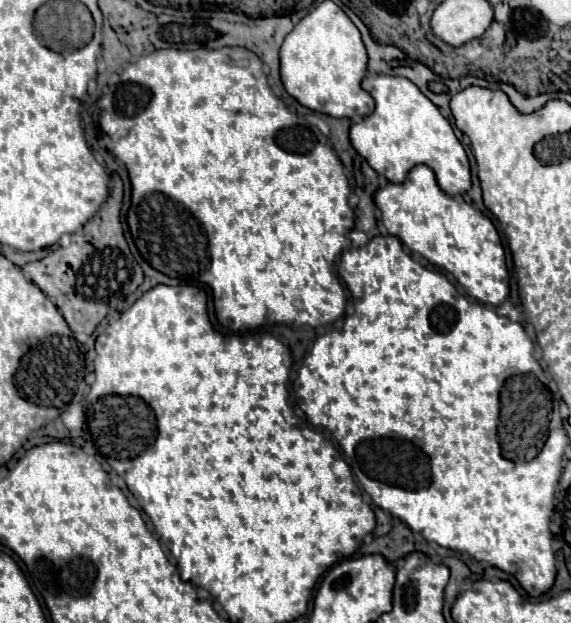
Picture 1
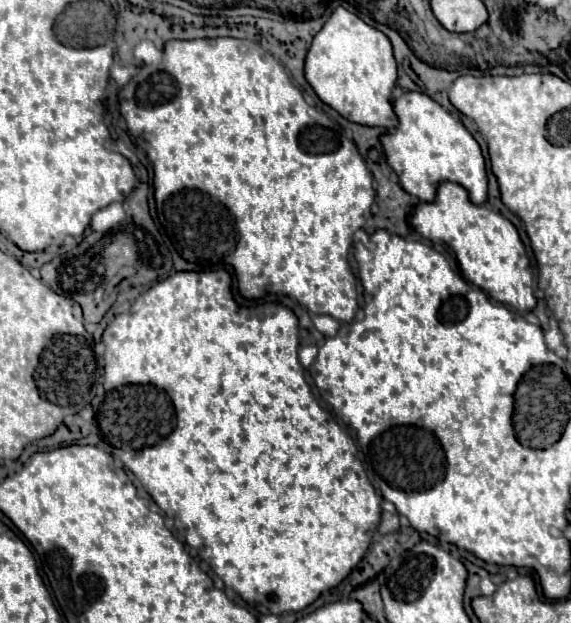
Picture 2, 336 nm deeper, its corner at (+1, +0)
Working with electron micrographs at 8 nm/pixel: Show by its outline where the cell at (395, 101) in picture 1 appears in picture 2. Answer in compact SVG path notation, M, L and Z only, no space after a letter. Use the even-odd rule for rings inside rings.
M404 91L400 97L394 97L392 107L398 125L392 133L380 135L380 143L386 163L396 171L404 191L420 201L434 201L438 183L452 181L468 191L472 203L484 203L488 193L486 163L480 145L468 129L460 121L452 119L442 105L418 91Z

